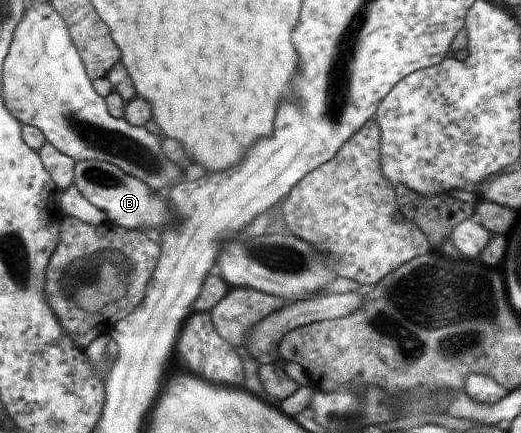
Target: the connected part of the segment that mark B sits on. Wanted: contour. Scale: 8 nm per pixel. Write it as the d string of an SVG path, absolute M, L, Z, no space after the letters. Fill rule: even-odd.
M83 160L76 165L76 183L79 189L83 192L83 195L97 207L108 213L110 221L117 223L119 227L127 227L131 231L142 231L145 228L152 228L153 230L163 235L163 231L169 231L169 229L177 229L183 221L179 219L177 211L171 209L171 195L167 192L156 193L145 182L142 182L139 178L129 175L123 168L111 162L102 162L101 160Z

